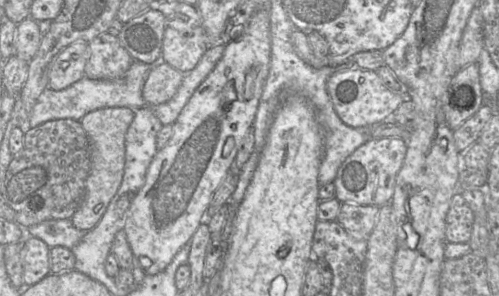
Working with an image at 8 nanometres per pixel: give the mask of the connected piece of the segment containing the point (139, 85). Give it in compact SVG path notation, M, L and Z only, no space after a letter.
M134 60L125 74L117 79L97 80L85 76L63 90L56 91L46 88L39 96L28 118L27 127L34 128L57 119L80 121L86 114L100 108L129 107L139 109L146 105L143 98L143 87L152 67L151 64Z

